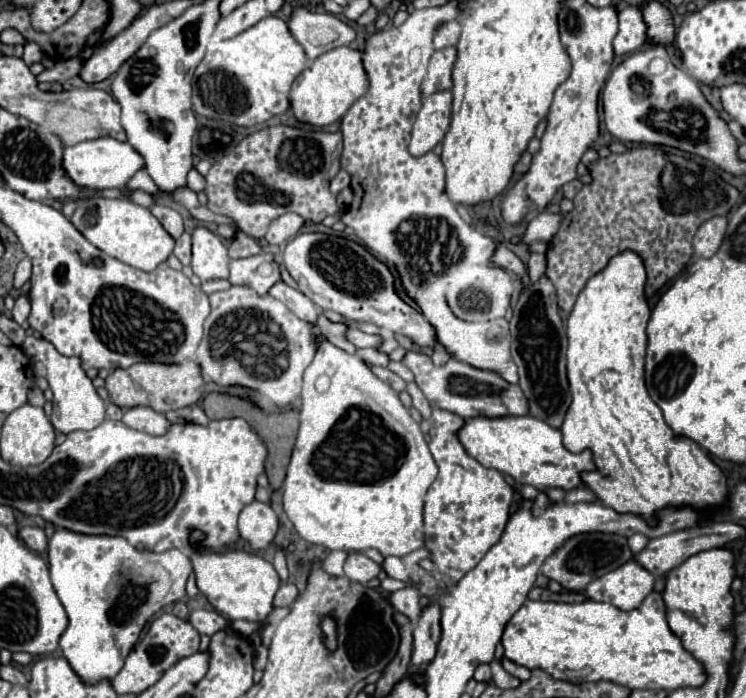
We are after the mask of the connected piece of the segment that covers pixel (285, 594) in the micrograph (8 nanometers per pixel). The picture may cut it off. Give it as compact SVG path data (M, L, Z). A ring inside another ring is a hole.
M282 584L280 590L276 592L274 606L292 606L296 598L298 598L298 588L294 584Z

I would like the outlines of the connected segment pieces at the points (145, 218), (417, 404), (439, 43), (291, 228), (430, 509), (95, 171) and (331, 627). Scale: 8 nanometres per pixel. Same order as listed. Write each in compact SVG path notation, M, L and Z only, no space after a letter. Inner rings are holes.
M86 198L80 202L78 210L70 218L70 222L82 232L96 248L106 252L112 258L118 258L134 268L144 272L152 272L158 264L166 262L166 258L174 250L174 238L162 228L162 224L152 216L152 212L144 206L138 206L130 200L112 200L112 198Z
M410 382L408 384L408 394L412 396L412 406L422 414L422 418L430 418L430 412L432 412L432 408L430 408L430 404L428 404L428 400L424 398L424 394L422 394L422 390L414 384L414 382Z
M452 20L442 24L442 28L434 36L434 48L446 48L446 46L456 46L460 36L460 22Z
M282 214L280 218L276 218L268 232L266 232L266 242L268 244L282 244L286 240L290 240L292 236L296 236L300 232L300 228L304 226L304 218L298 214Z
M446 410L432 412L432 428L430 428L430 452L440 468L434 484L430 486L424 502L424 540L426 548L434 554L436 566L444 566L444 572L458 582L466 572L470 572L482 556L500 540L504 526L510 516L510 502L514 496L512 486L504 480L498 470L484 468L478 460L474 460L458 440L458 430L466 424L466 420L458 414Z
M102 136L98 140L86 140L82 144L64 148L64 170L78 186L86 186L94 190L120 188L126 186L130 176L134 176L134 172L142 168L144 168L142 156L128 142L120 142L110 136Z
M324 618L322 630L324 630L324 636L326 636L326 646L330 650L334 650L336 648L336 622L332 618Z

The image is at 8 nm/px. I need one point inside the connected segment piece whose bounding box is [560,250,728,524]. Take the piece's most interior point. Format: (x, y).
(643, 466)

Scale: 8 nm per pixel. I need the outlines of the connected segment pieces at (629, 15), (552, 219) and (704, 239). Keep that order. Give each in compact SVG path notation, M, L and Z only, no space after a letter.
M642 4L640 6L628 6L620 10L620 30L614 38L614 52L616 56L626 56L634 50L638 50L646 40L646 22L642 16Z
M550 212L538 214L538 216L530 222L530 228L528 228L528 234L526 234L526 242L528 242L528 244L530 244L530 242L536 242L536 240L550 242L550 240L554 238L554 234L558 232L560 220L562 220L560 214L550 214Z
M714 216L710 220L706 220L696 236L694 236L694 254L700 258L710 258L714 256L714 252L720 248L724 234L726 234L726 216Z

